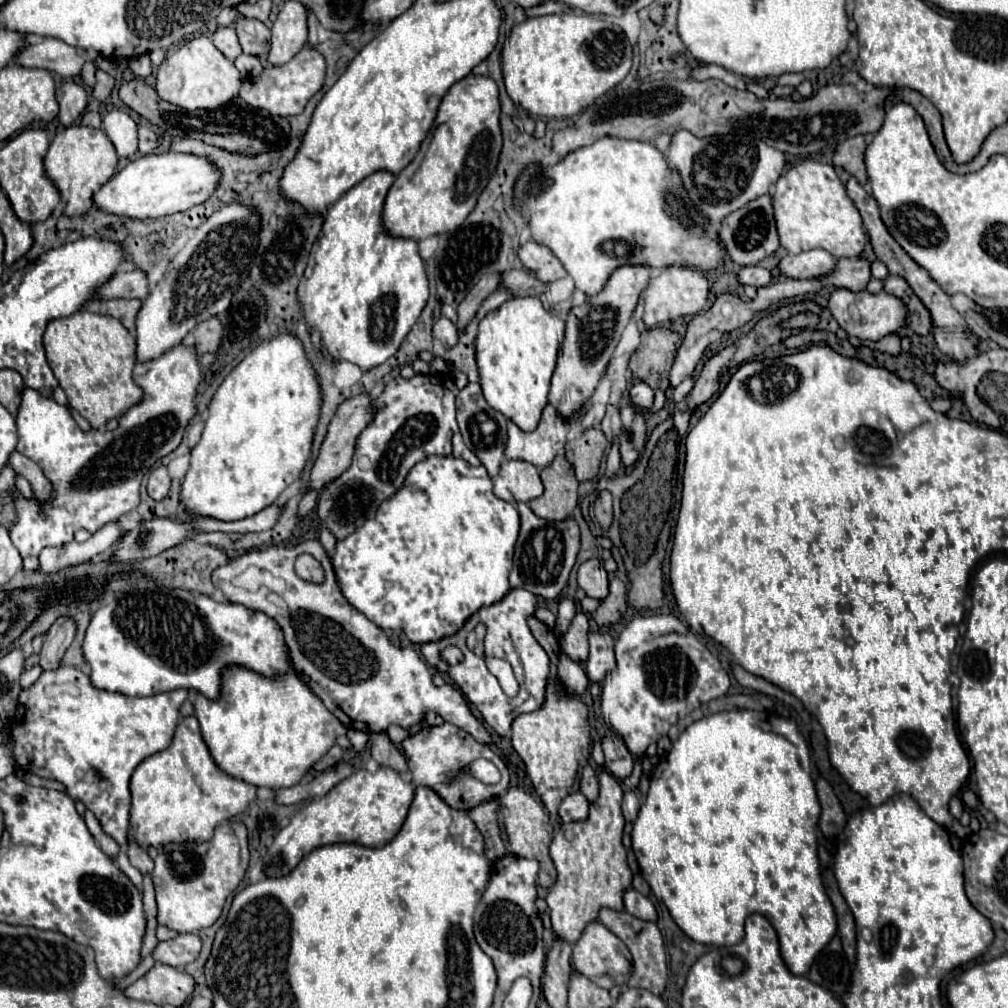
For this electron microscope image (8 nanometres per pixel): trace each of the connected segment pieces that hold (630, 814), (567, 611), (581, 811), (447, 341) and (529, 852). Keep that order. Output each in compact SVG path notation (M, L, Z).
M628 790L624 793L622 811L627 822L633 822L637 818L640 805L641 802L634 791Z
M562 599L560 601L560 609L558 609L558 617L556 617L556 631L566 631L570 621L576 615L576 601L572 599Z
M572 793L572 795L568 795L568 797L562 801L558 815L560 815L560 819L562 819L564 823L586 821L586 817L588 817L588 807L590 807L590 803L588 803L588 799L586 799L582 793Z
M440 317L434 323L434 337L440 339L446 347L454 347L458 343L458 329L456 329L456 325L450 319Z
M510 787L506 791L506 795L500 797L500 813L502 813L506 833L508 833L510 851L524 859L536 859L540 863L540 873L538 873L540 885L546 889L552 887L556 881L556 869L548 855L548 847L552 843L552 825L550 825L550 817L546 813L544 805L540 801L536 801L532 795L524 793L520 787Z

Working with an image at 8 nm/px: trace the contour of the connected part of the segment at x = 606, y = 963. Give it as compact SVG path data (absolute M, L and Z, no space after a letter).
M594 921L584 929L582 937L572 947L572 961L574 961L578 973L586 975L590 981L594 981L598 987L604 987L604 989L612 989L614 985L626 985L626 981L632 975L632 969L630 969L632 967L632 955L630 955L630 951L600 921Z

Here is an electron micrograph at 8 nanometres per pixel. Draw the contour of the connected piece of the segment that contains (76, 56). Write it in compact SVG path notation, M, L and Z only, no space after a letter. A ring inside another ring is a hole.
M44 37L44 41L24 47L18 55L18 63L24 67L48 69L62 77L78 77L82 65L86 61L94 61L96 57L96 51L90 53L82 47L72 47L60 39Z

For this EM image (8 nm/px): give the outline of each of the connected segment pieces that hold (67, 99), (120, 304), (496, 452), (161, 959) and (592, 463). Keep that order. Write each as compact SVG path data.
M66 81L58 91L56 91L56 99L60 103L60 113L58 113L58 119L62 125L72 125L76 123L86 105L88 105L88 93L84 89L82 83L78 81Z
M102 299L100 313L118 319L128 331L136 327L136 313L140 311L140 299Z
M470 383L466 385L458 397L456 397L456 421L458 421L458 427L460 427L460 433L468 445L468 449L472 449L478 459L482 461L482 465L488 469L488 475L490 477L496 477L498 475L498 469L500 469L500 463L504 461L504 447L506 447L506 417L492 409L484 395L482 395L482 389L480 389L480 383Z
M184 933L170 941L158 943L154 949L154 959L158 963L174 965L176 969L184 969L188 963L192 963L202 949L202 939L196 933Z
M586 429L578 439L566 443L566 459L572 463L578 481L594 481L604 457L606 437L602 431Z

